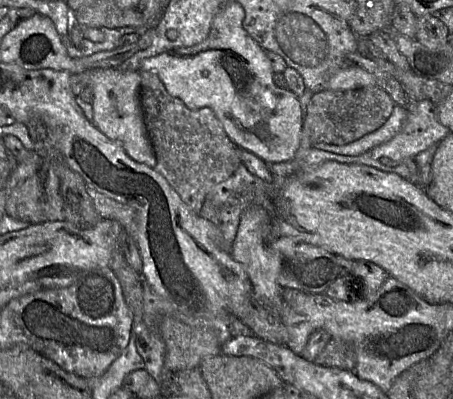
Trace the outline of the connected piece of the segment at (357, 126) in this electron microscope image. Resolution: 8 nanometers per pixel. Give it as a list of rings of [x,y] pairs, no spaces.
[[[366,86],[354,90],[323,90],[314,93],[304,112],[301,144],[291,161],[268,164],[274,180],[270,184],[270,198],[285,180],[303,167],[303,160],[315,143],[345,145],[359,140],[380,128],[395,108],[390,95],[380,86]]]

